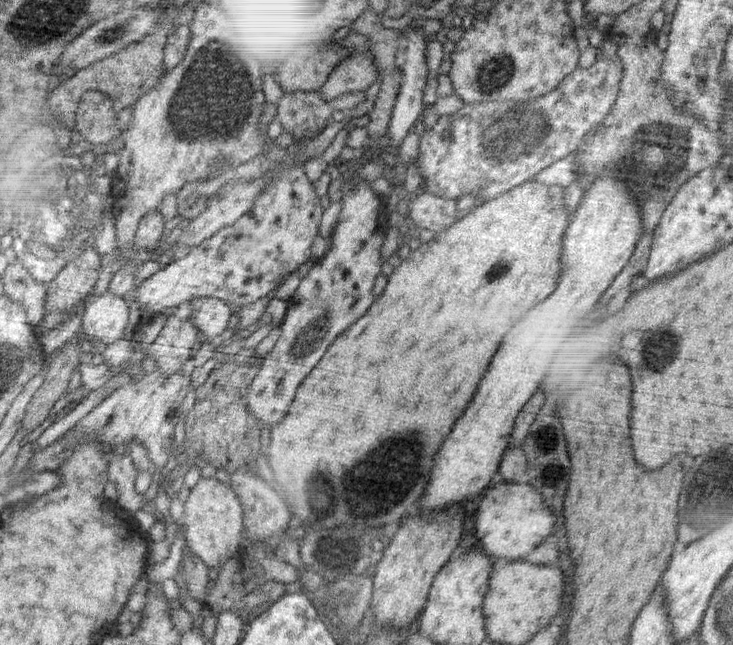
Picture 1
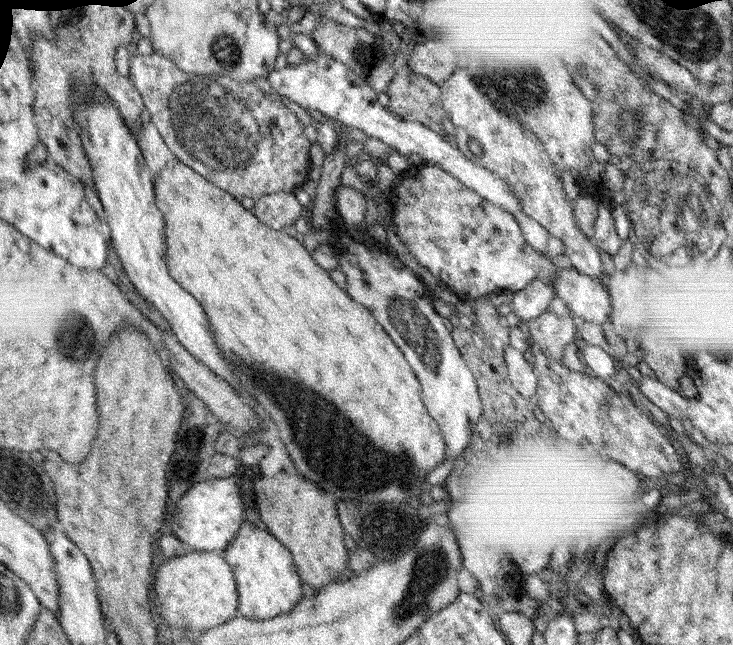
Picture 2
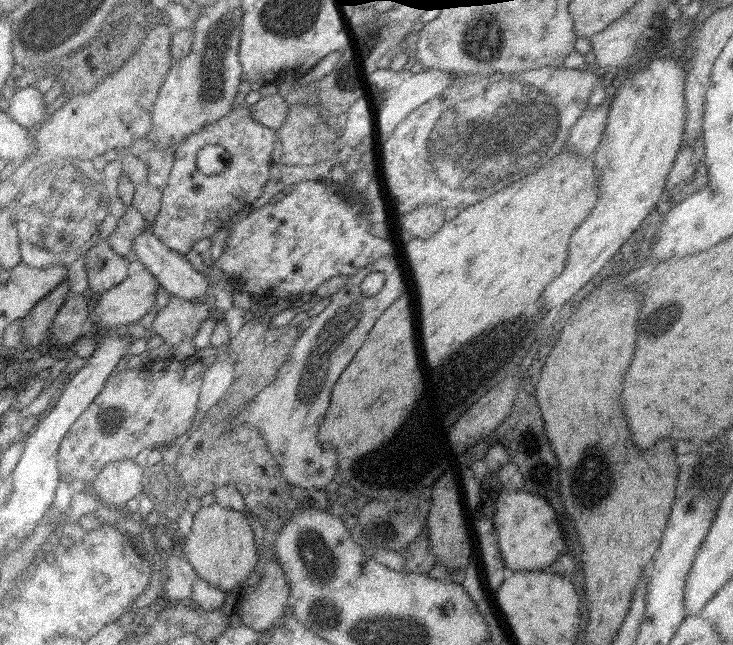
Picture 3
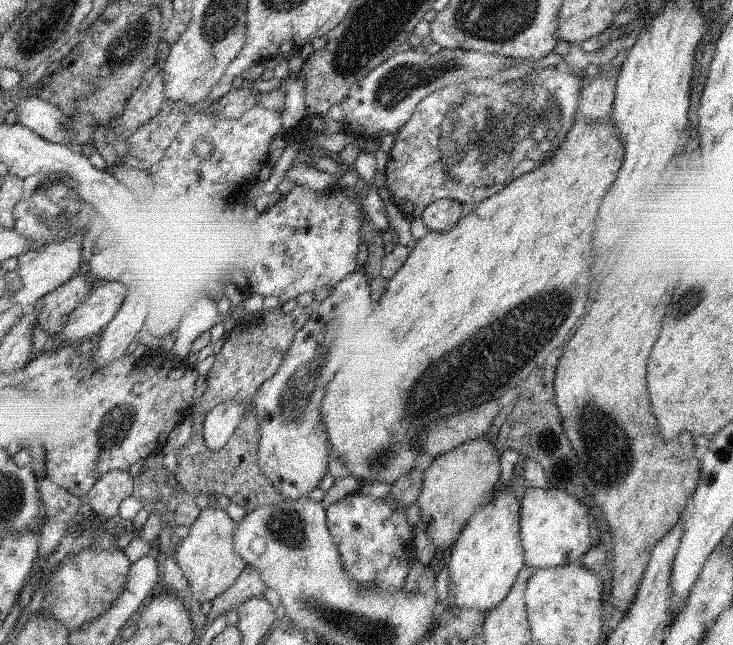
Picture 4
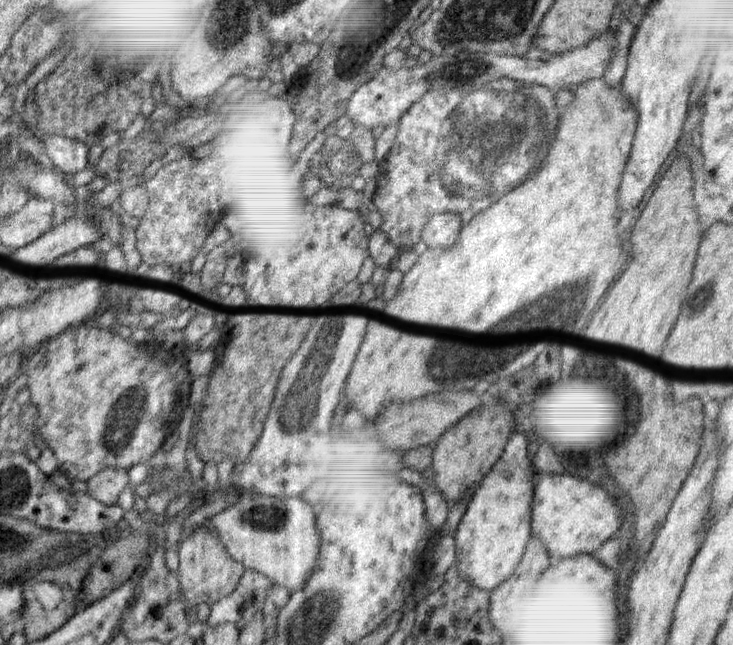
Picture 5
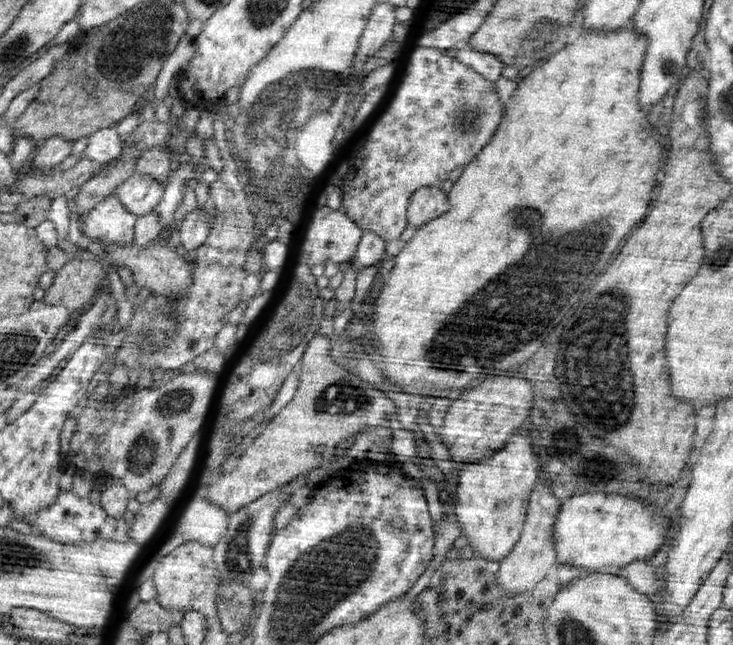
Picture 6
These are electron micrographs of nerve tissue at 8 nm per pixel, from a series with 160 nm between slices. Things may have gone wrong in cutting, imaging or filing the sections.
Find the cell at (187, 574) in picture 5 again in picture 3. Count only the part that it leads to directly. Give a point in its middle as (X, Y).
(222, 550)

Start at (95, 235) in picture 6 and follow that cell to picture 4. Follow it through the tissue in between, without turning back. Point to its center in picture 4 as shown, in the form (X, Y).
(42, 270)

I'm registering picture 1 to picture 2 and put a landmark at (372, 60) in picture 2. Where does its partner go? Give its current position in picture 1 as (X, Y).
(352, 73)

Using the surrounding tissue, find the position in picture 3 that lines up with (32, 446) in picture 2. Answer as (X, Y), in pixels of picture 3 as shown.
(677, 440)

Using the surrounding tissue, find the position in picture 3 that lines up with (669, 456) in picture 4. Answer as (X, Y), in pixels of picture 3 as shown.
(654, 456)

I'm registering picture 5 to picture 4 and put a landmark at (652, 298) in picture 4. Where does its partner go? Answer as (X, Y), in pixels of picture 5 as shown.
(649, 313)

